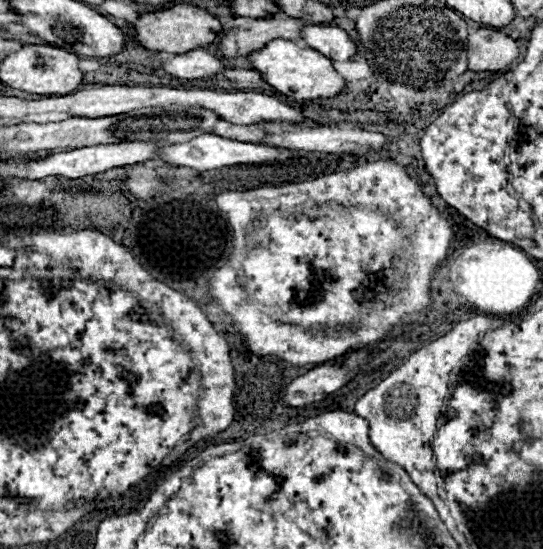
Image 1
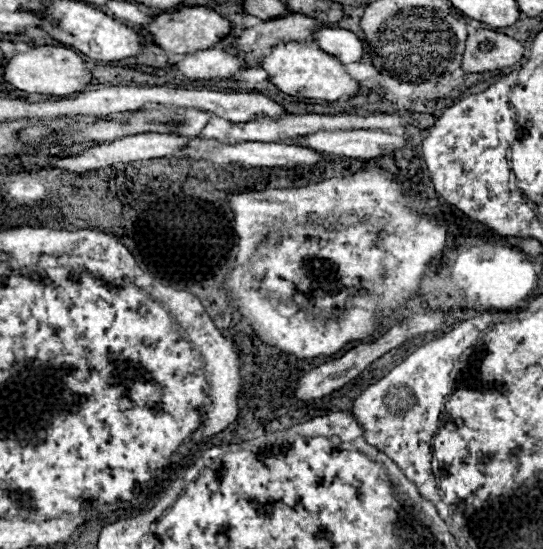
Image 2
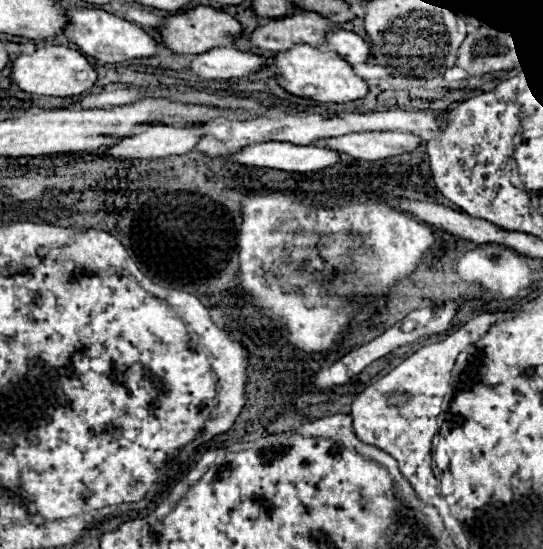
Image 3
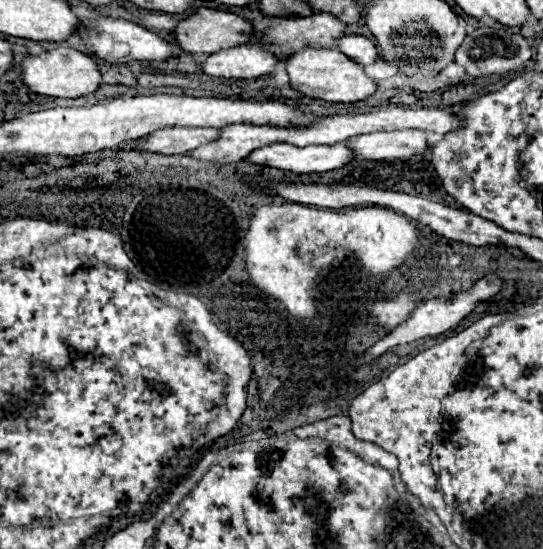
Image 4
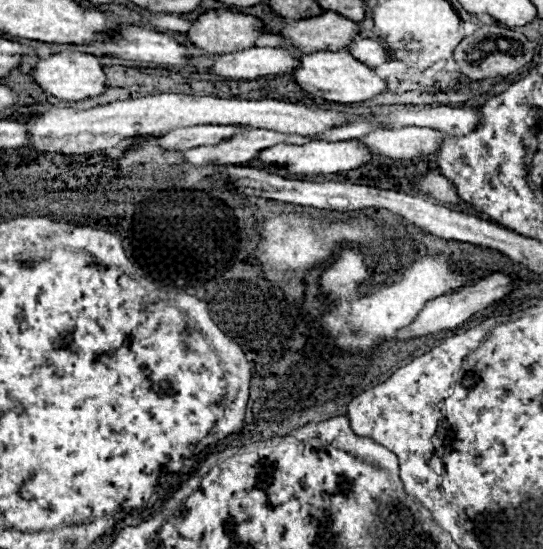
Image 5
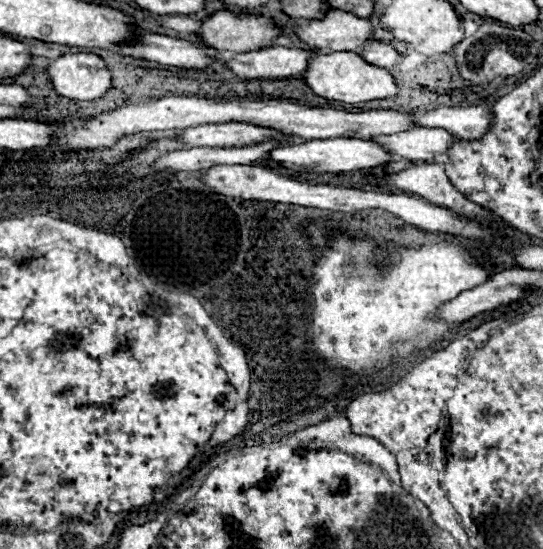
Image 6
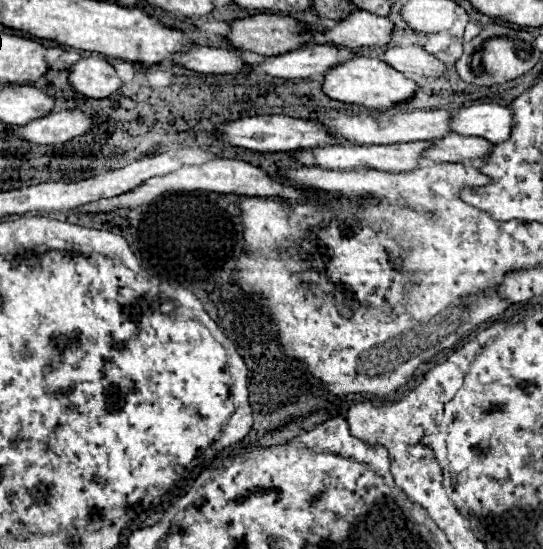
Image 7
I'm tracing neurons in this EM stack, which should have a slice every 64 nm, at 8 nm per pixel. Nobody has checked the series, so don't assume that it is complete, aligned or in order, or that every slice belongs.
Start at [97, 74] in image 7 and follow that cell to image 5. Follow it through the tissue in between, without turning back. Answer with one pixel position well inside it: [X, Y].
[74, 76]

